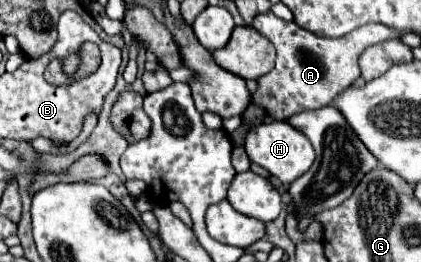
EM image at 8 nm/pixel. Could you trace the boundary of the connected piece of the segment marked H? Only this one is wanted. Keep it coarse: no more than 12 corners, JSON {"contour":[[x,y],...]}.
{"contour":[[288,122],[252,128],[252,162],[290,186],[314,162],[314,148]]}

